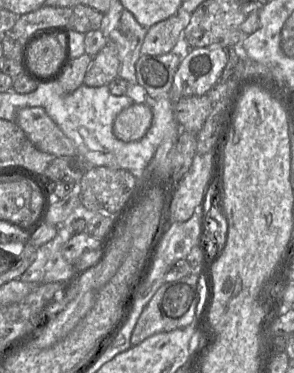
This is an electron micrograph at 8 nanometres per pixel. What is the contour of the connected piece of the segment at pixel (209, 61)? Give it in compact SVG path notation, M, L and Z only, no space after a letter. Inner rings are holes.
M220 45L191 49L174 76L170 93L173 111L182 97L208 94L221 79L226 64L227 50Z

